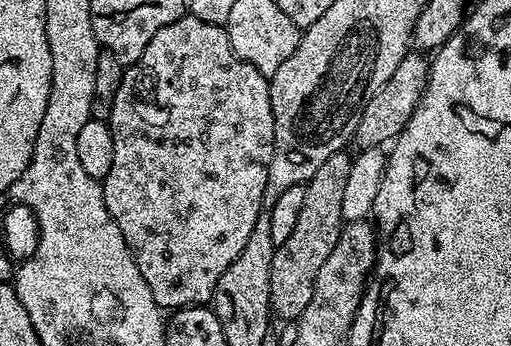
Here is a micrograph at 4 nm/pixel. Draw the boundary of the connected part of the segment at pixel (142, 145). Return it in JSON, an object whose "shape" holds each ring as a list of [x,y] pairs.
{"shape":[[[226,29],[217,32],[217,42],[149,42],[136,64],[130,65],[123,73],[121,86],[117,86],[117,98],[113,98],[109,123],[113,134],[113,166],[101,181],[103,197],[113,222],[117,222],[137,262],[137,270],[141,270],[141,278],[149,282],[149,290],[153,290],[153,298],[160,309],[210,305],[221,274],[225,274],[225,270],[229,270],[229,266],[237,262],[237,254],[245,250],[245,242],[249,242],[249,234],[253,234],[257,218],[265,211],[263,195],[267,189],[269,166],[275,153],[275,123],[268,77],[262,76],[257,69],[236,55]]]}

